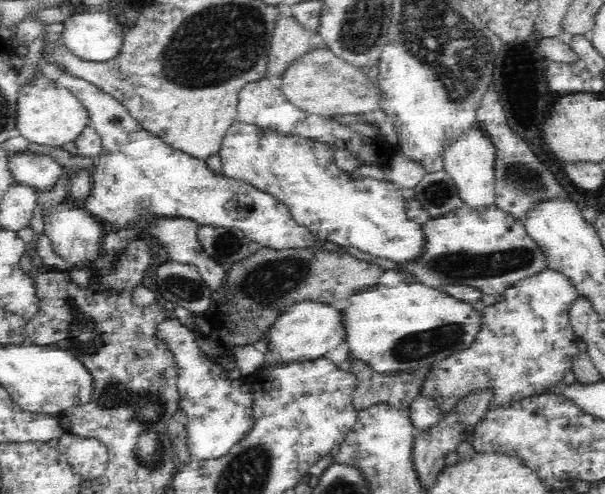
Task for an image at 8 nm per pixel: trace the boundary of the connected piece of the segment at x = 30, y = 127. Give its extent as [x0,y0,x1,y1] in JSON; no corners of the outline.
[17,69,91,147]

